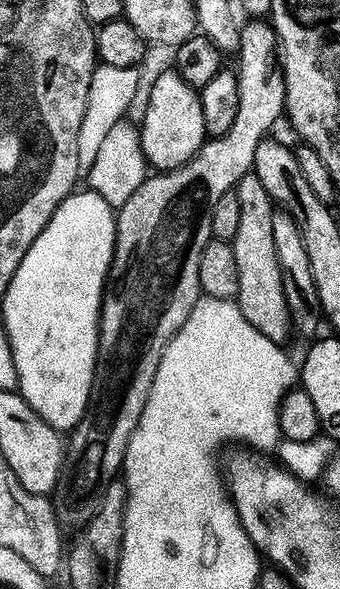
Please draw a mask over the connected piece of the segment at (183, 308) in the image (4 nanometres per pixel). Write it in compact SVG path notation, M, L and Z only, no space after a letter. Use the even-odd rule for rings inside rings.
M248 18L239 25L239 49L240 68L238 67L238 118L234 118L234 126L230 126L230 130L221 136L214 136L205 139L204 145L191 156L180 168L170 169L168 171L157 171L155 174L149 175L141 185L132 193L124 205L122 205L115 213L116 220L116 245L113 247L112 264L109 266L107 284L104 285L103 300L100 304L99 316L99 336L97 338L97 356L96 370L93 374L92 389L89 392L89 402L85 408L85 413L77 422L76 427L70 432L66 440L66 451L64 453L64 468L60 472L60 483L58 485L58 493L60 492L61 504L58 504L58 520L61 525L76 524L75 526L83 526L87 524L88 519L92 517L94 511L93 501L84 500L84 496L88 496L92 491L99 489L102 482L117 479L118 473L124 467L124 455L126 454L126 446L130 442L130 438L134 434L134 430L140 421L142 410L148 401L148 395L152 389L154 382L154 374L160 365L162 354L166 350L168 343L176 336L176 331L186 322L186 318L190 318L190 314L194 310L194 306L202 298L201 288L199 284L199 259L202 256L203 248L208 245L208 241L213 239L212 219L216 216L216 207L220 204L220 199L224 195L233 191L234 185L241 180L243 176L249 175L253 171L255 162L255 150L259 144L269 135L268 132L276 124L276 119L285 115L284 110L284 74L278 67L278 37L275 28L264 18Z

